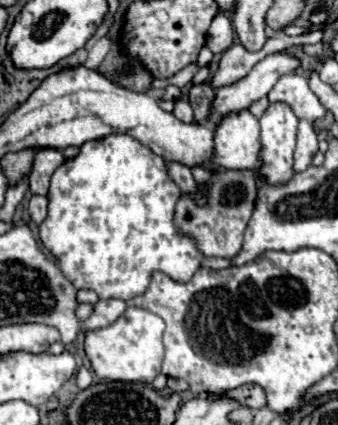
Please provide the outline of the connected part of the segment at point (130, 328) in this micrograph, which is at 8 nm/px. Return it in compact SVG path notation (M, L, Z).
M128 307L110 327L86 333L84 351L92 363L94 373L100 379L122 383L152 383L154 377L160 373L164 359L162 333L164 321L160 317L146 309Z

